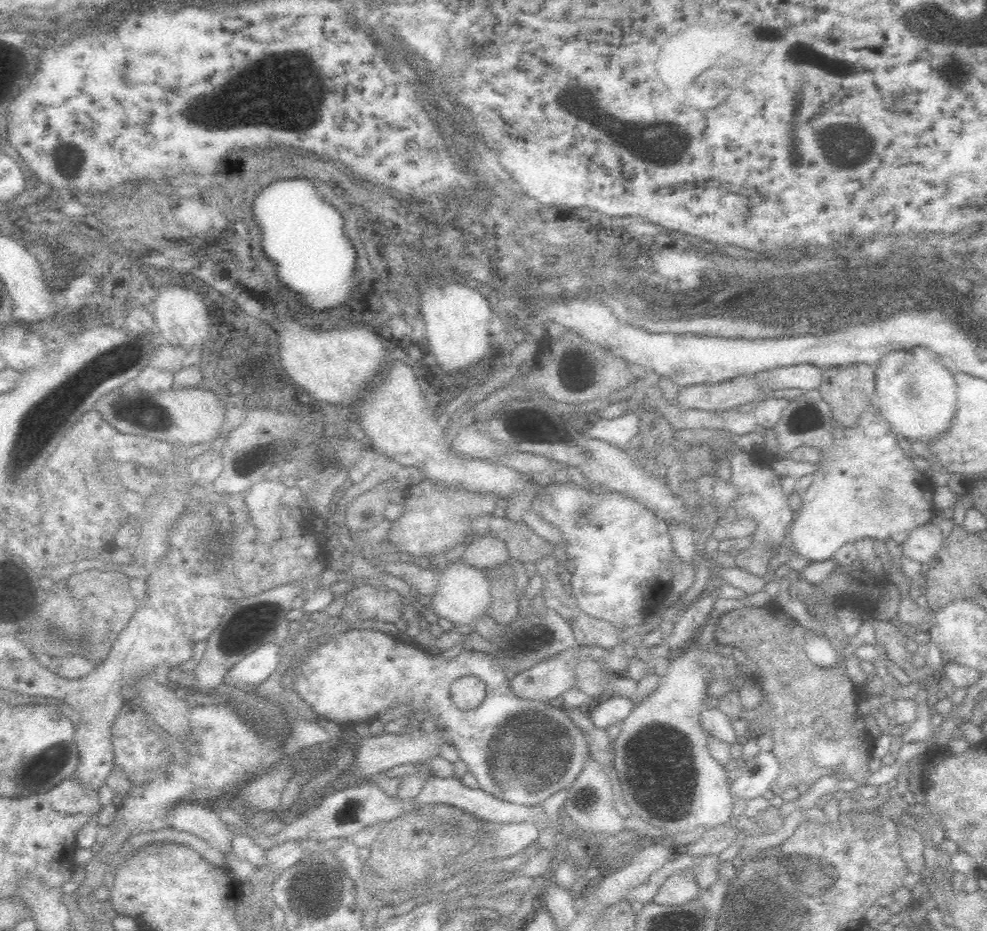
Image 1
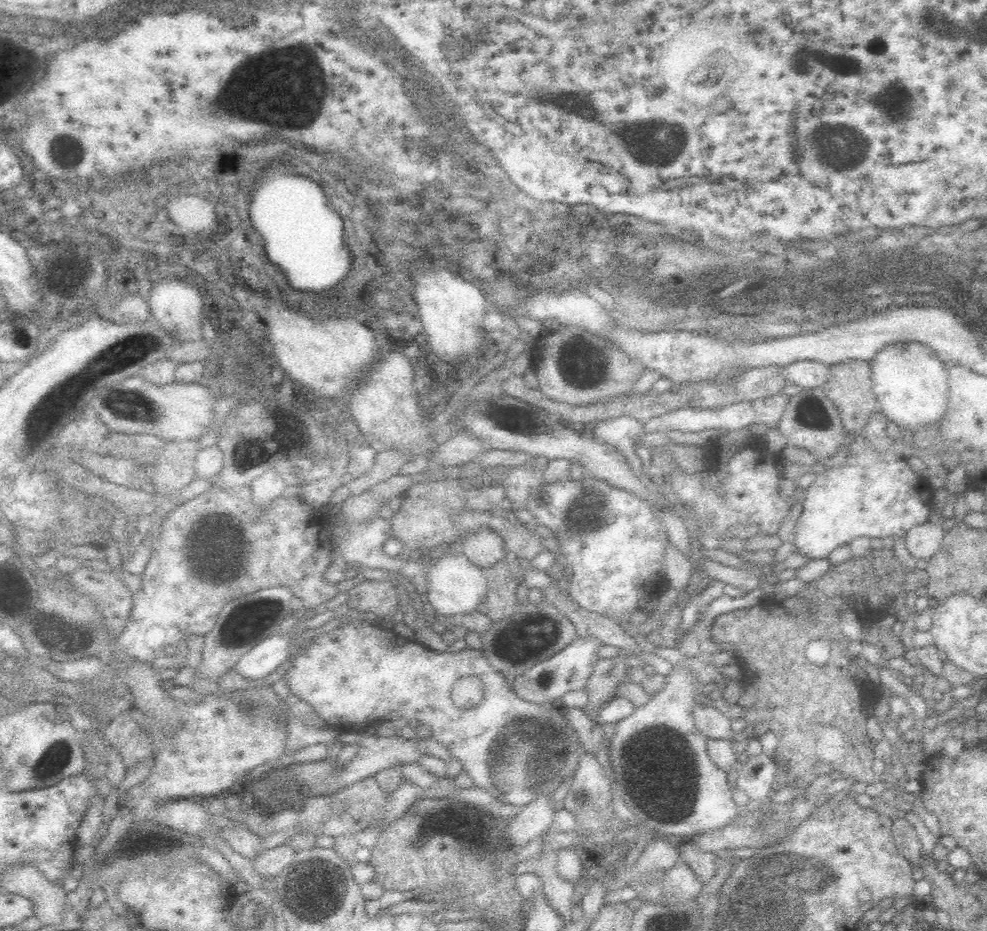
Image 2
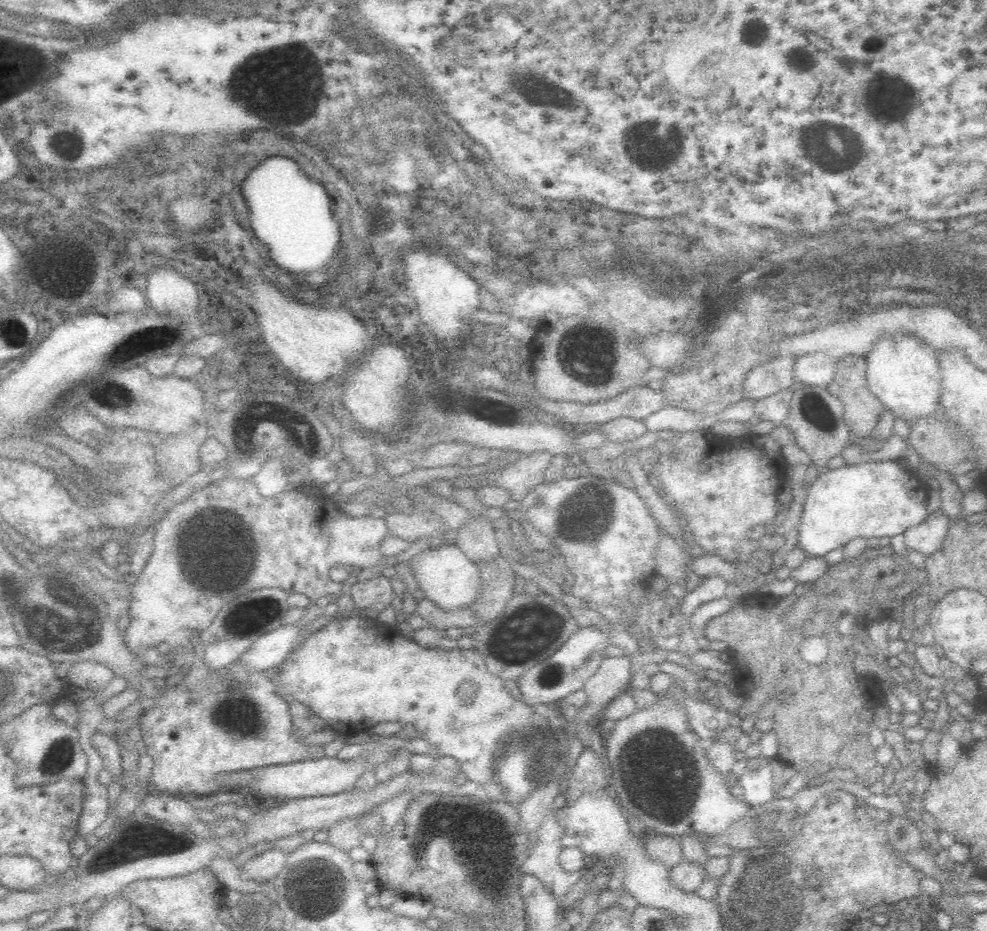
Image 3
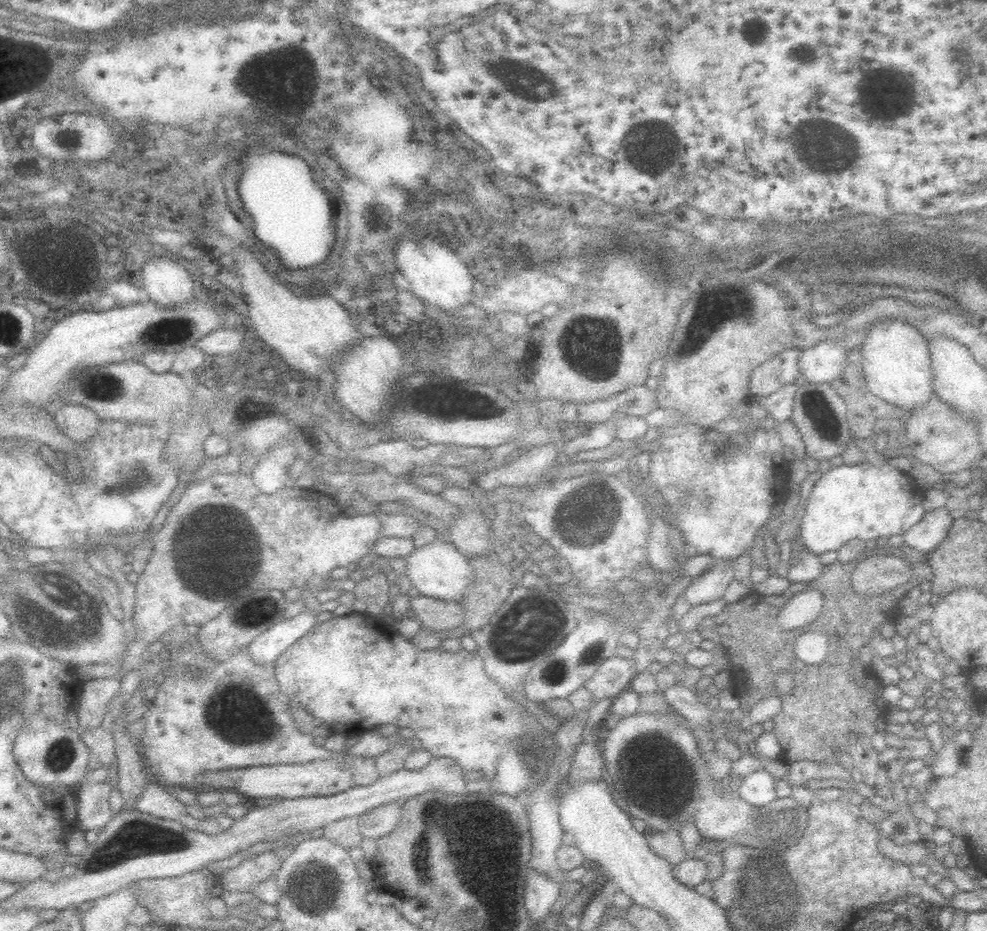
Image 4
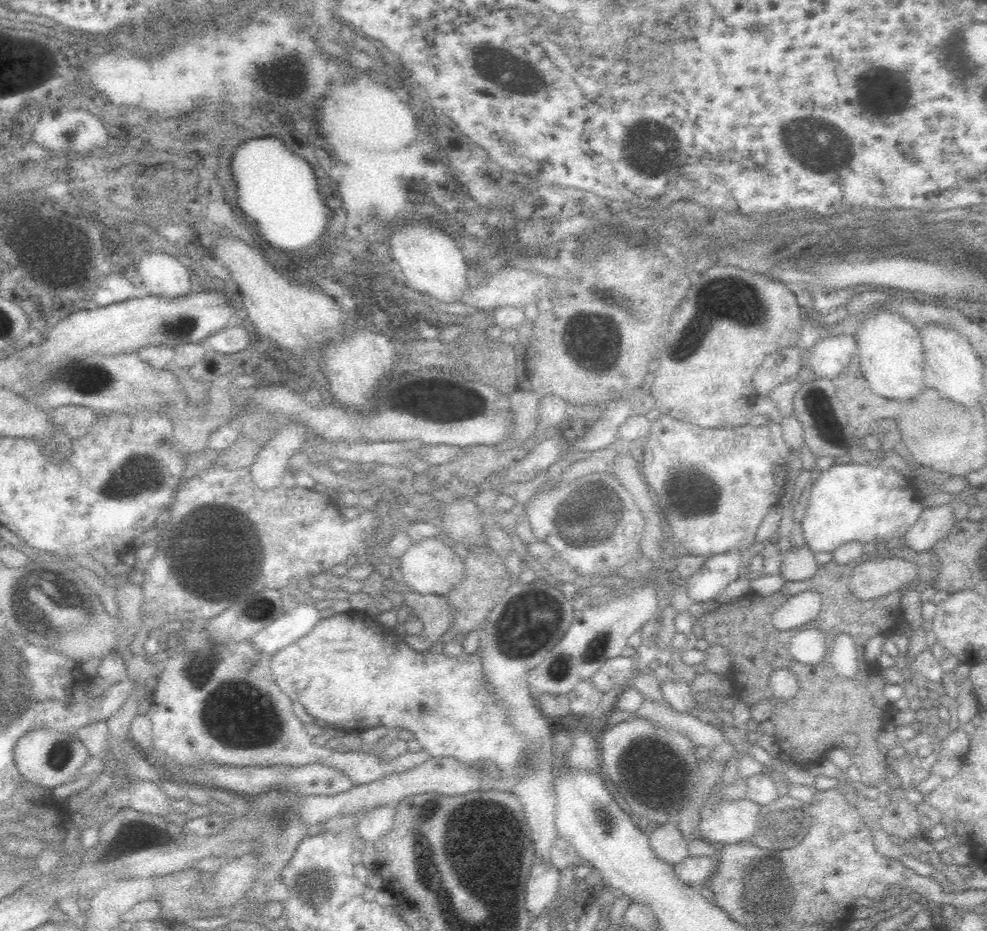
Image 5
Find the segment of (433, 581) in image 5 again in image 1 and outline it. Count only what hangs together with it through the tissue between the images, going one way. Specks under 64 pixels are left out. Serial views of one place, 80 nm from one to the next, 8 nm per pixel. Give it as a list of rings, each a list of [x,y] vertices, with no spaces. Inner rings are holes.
[[[452,562],[440,574],[438,590],[434,592],[430,607],[437,616],[450,620],[452,624],[472,624],[478,618],[486,616],[490,608],[490,582],[484,572],[462,562]]]

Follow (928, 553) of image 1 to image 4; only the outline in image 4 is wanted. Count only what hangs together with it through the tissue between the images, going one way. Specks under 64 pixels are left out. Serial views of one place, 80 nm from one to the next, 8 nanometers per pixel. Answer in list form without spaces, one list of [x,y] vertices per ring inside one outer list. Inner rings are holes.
[[[941,506],[934,512],[928,511],[928,514],[914,528],[904,532],[904,542],[910,548],[928,554],[946,538],[952,523],[953,518],[946,508]]]

